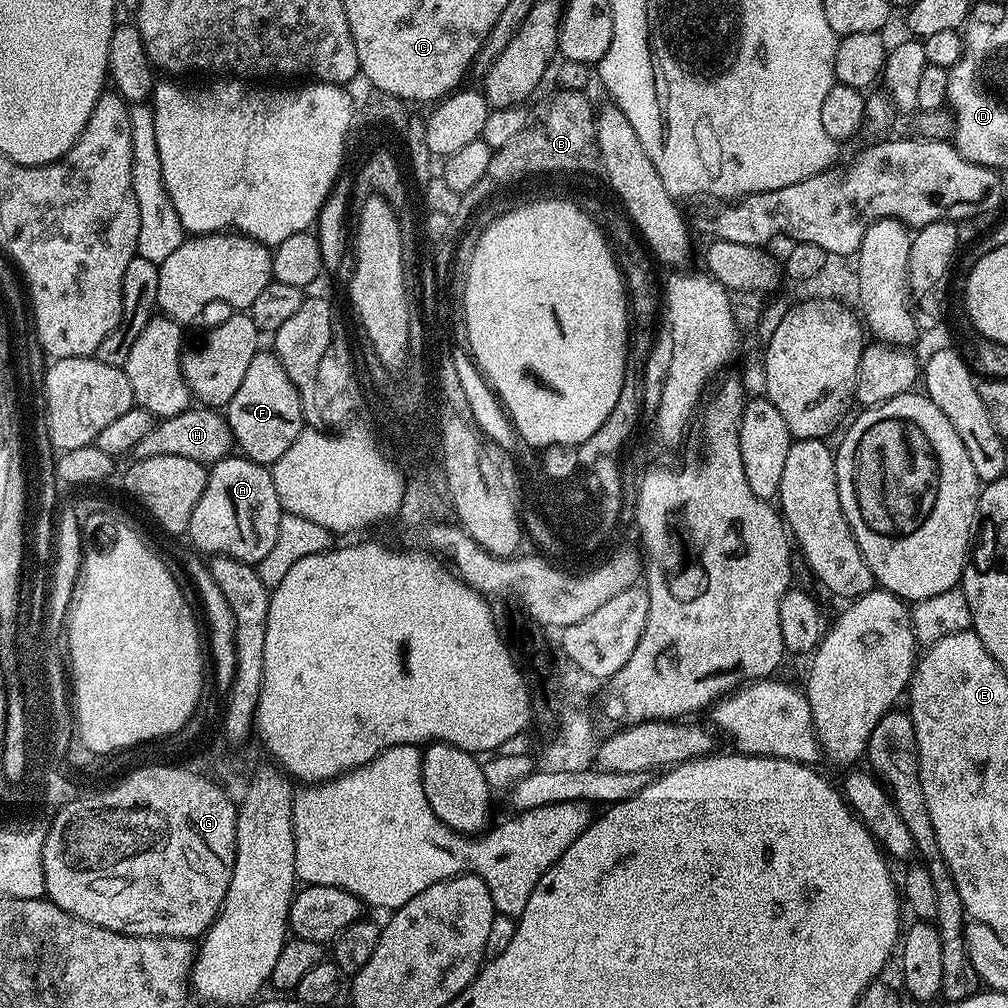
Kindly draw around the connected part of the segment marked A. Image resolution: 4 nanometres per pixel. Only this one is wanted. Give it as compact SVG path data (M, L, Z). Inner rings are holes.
M229 454L208 468L206 488L202 490L198 504L194 506L194 514L190 514L190 526L186 536L187 539L192 539L197 553L229 556L243 564L257 566L262 562L262 558L269 554L274 547L274 542L277 541L281 513L278 490L274 490L274 478L271 471L265 465L246 459L243 454Z

